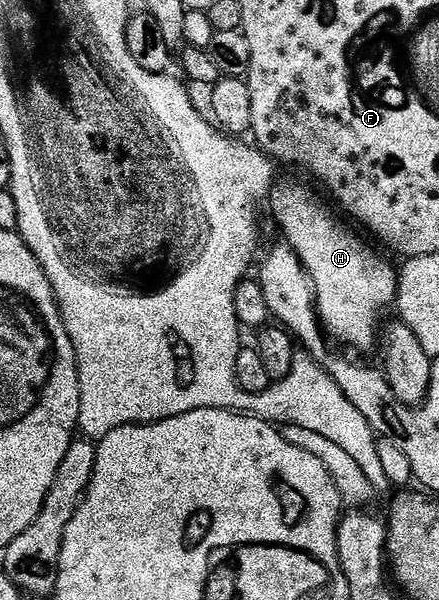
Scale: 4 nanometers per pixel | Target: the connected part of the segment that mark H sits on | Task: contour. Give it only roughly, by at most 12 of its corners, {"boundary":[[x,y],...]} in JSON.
{"boundary":[[315,189],[270,191],[329,339],[368,350],[398,270]]}

